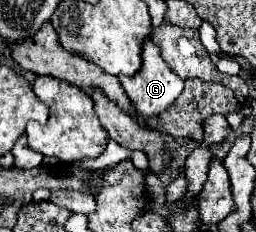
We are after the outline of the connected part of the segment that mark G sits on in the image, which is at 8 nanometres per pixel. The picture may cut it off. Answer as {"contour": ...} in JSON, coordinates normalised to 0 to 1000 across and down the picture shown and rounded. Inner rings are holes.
{"contour":[[[578,168],[563,185],[563,254],[555,254],[547,306],[523,332],[484,332],[477,323],[469,358],[477,358],[492,409],[500,409],[500,427],[516,444],[516,478],[539,504],[555,504],[555,513],[609,504],[633,478],[648,478],[688,435],[688,418],[711,401],[711,384],[719,384],[719,349],[648,280],[648,263],[625,246],[625,220],[594,185],[594,168]]]}

